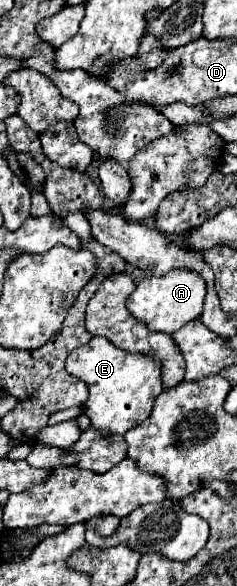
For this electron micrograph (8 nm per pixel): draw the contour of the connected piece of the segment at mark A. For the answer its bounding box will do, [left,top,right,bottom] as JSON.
[127,269,205,335]

